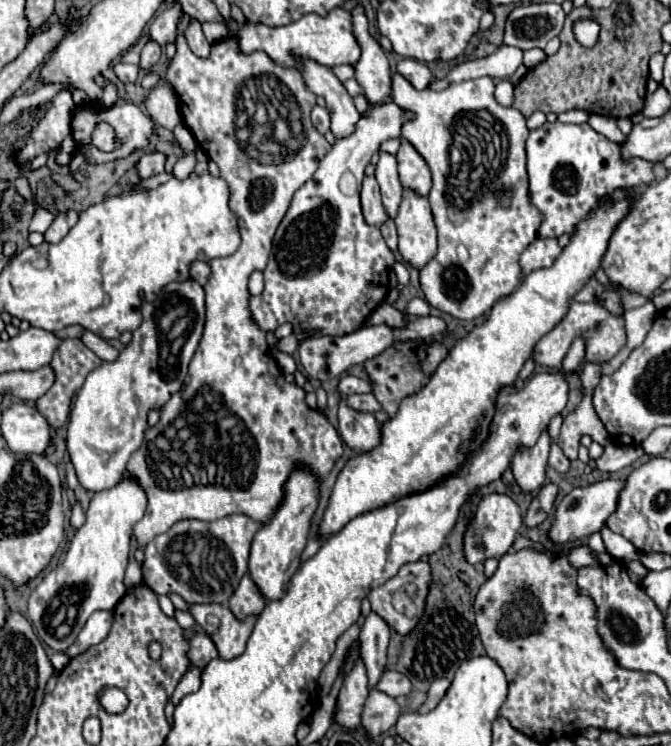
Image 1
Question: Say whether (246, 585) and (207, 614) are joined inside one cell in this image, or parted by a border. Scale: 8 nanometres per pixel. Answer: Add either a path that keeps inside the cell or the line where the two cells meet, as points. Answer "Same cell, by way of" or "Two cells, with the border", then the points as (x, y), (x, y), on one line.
Two cells, with the border (228, 605), (230, 606), (232, 613), (238, 619), (244, 619), (244, 617), (253, 614), (259, 614)

